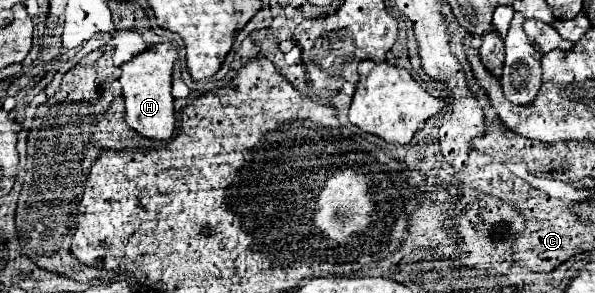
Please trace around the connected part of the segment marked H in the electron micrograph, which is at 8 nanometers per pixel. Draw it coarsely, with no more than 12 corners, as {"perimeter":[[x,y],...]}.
{"perimeter":[[153,45],[121,65],[125,121],[139,135],[175,131],[177,51]]}

